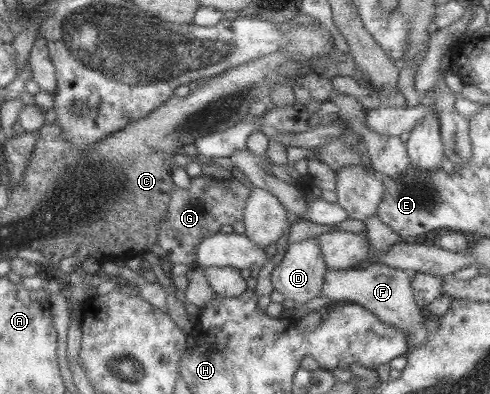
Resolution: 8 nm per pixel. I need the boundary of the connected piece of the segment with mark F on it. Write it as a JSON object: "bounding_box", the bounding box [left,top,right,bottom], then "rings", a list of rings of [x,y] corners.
{"bounding_box":[320,264,428,353],"rings":[[[371,264],[363,267],[359,265],[351,269],[343,270],[326,270],[323,275],[322,287],[320,287],[320,296],[326,296],[331,301],[331,305],[335,301],[346,300],[346,302],[356,303],[373,315],[376,315],[382,323],[396,327],[398,331],[402,331],[406,335],[406,351],[408,353],[412,347],[424,345],[428,330],[422,328],[422,320],[424,319],[421,309],[414,302],[412,296],[411,273],[396,268],[389,268],[382,264]]]}

